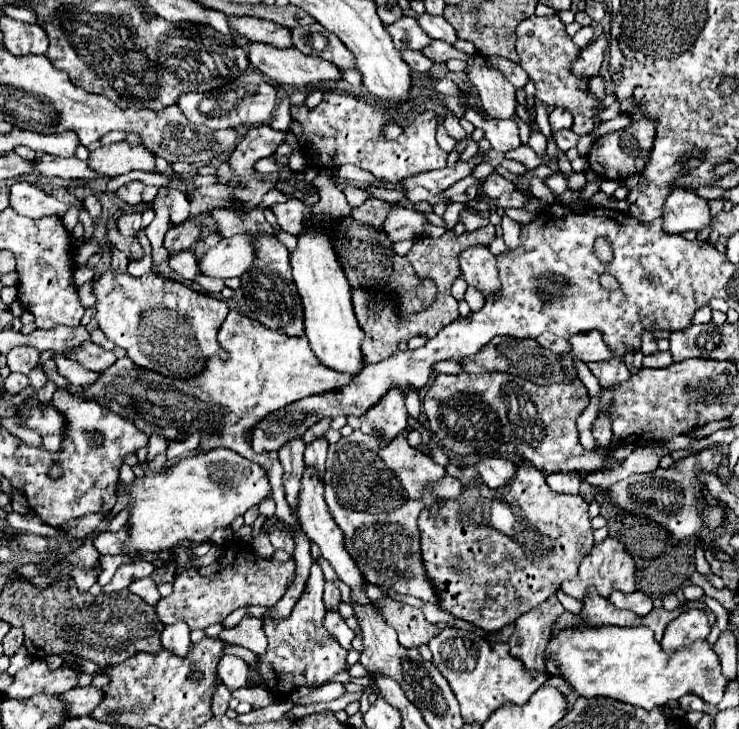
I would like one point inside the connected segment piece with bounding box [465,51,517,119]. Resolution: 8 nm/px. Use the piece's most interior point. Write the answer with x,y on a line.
497,95

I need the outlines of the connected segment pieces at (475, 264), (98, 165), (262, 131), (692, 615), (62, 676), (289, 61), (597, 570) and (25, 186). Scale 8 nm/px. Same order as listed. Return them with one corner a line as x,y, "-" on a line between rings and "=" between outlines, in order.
473,245
459,255
461,271
469,287
475,287
483,297
499,297
501,281
495,267
495,255
481,245
=
123,141
123,143
105,145
93,151
89,155
89,165
103,177
117,177
117,175
129,173
131,169
153,171
155,155
143,145
131,147
127,141
=
269,125
251,127
229,157
229,167
235,173
235,177
239,177
239,179
251,177
251,173
255,171
253,169
255,163
263,157
275,155
277,147
287,143
289,133
291,133
291,129
273,131
=
689,609
687,613
681,613
671,625
667,625
667,633
663,635
661,647
665,651
675,651
681,647
687,647
695,641
703,641
709,635
709,621
705,611
=
35,659
29,667
15,673
13,683
1,691
3,697
11,699
27,699
39,693
59,695
67,689
73,689
79,673
69,667
49,669
43,659
=
251,43
249,63
277,85
305,87
323,79
341,79
341,73
335,65
319,55
305,55
295,47
277,49
267,43
=
607,537
603,543
595,543
591,553
587,557
583,557
577,577
571,581
565,581
561,585
561,589
565,595
571,595
581,601
585,597
585,589
589,585
595,585
595,589
599,591
601,597
609,597
613,591
623,591
623,593
635,591
635,561
631,559
631,555
625,551
625,547
617,539
=
19,181
11,187
11,207
19,215
25,215
25,217
31,217
31,219
49,217
49,215
63,217
69,209
67,203
57,201
55,197
47,195
37,185
27,183
27,181

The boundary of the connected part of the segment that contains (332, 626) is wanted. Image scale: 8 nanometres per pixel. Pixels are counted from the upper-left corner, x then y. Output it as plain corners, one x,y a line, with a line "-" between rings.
331,609
331,611
327,611
327,615
325,615
325,627
327,627
327,631
339,641
339,645
343,647
343,649
351,649
351,641
353,641
353,631
347,627
347,623
343,621
343,617
339,615
339,611
335,611
335,609

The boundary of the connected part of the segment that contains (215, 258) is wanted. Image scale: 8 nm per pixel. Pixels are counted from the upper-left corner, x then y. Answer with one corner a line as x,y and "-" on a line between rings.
241,233
229,239
221,239
213,249
209,249
199,259
199,271
201,275
219,279
239,277
251,267
253,259
255,259
255,247
251,239
245,233

